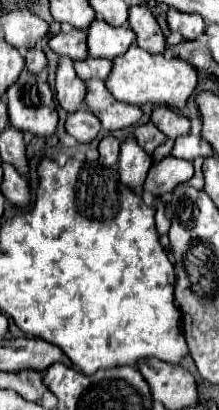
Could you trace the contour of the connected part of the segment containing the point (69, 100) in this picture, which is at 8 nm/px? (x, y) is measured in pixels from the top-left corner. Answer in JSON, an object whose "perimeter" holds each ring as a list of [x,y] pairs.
{"perimeter":[[[61,58],[59,66],[57,66],[57,84],[55,84],[55,94],[57,100],[61,104],[63,110],[67,110],[69,114],[77,112],[83,104],[83,98],[87,94],[87,86],[85,82],[75,74],[73,68],[73,60],[69,58]]]}

